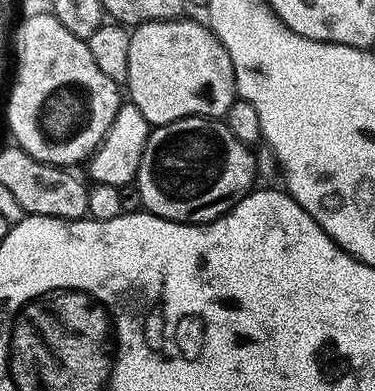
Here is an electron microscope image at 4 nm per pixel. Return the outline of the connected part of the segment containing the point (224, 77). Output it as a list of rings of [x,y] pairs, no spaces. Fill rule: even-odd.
[[[185,19],[150,20],[136,25],[129,37],[128,99],[151,126],[172,124],[175,120],[191,116],[221,118],[229,111],[229,106],[235,99],[233,59],[229,57],[228,50],[204,23],[196,24],[193,20]],[[165,88],[170,96],[165,96]]]

